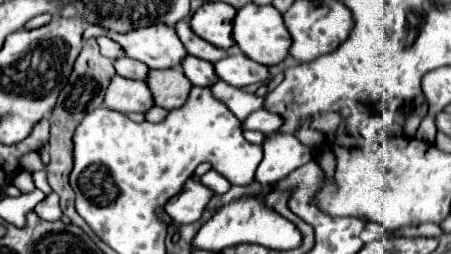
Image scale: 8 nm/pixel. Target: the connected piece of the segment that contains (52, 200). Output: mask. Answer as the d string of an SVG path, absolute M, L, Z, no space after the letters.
M55 193L45 195L45 199L39 201L33 211L39 215L39 219L45 219L45 221L57 221L57 219L61 219L59 195L55 195Z

